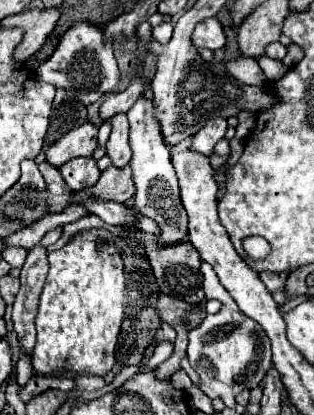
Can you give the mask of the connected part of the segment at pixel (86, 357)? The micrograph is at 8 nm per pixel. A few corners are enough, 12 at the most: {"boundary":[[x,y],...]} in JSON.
{"boundary":[[112,233],[48,253],[36,373],[106,375],[124,317]]}

